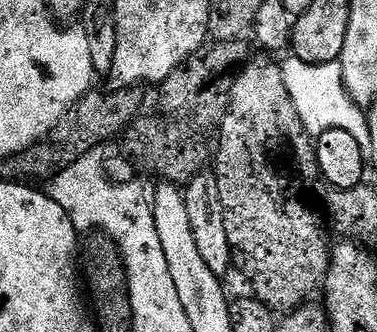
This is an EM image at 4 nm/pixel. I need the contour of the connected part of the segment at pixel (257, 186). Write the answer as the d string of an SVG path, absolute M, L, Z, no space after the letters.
M262 58L251 60L237 71L238 79L234 82L234 87L229 87L230 106L227 114L223 118L221 127L210 129L206 133L206 143L209 153L214 154L212 158L212 173L216 176L216 184L220 184L220 204L224 204L224 228L228 232L228 244L230 245L230 257L236 270L239 270L244 277L250 281L253 297L259 298L269 310L275 312L289 312L297 310L311 297L310 294L321 287L322 281L326 279L326 273L330 267L330 252L332 241L330 234L326 231L326 222L322 219L322 214L318 211L318 182L320 186L320 175L318 172L318 152L316 142L312 135L304 128L300 120L300 112L296 112L296 104L292 104L292 96L288 96L288 88L284 88L284 76L282 67L276 61L269 62Z

